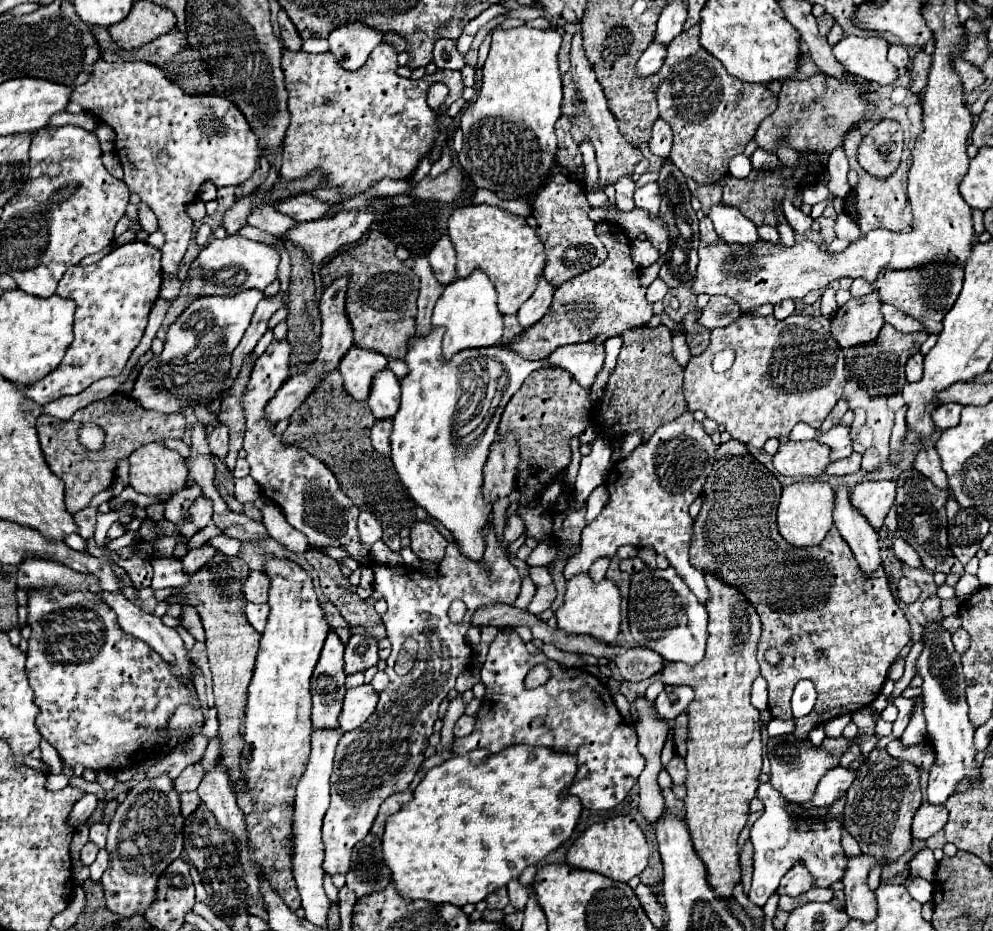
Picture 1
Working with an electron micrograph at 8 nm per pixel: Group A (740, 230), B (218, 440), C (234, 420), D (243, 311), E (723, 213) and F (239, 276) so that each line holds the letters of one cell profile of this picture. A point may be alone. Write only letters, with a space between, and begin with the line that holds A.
A E
B
C
D
F

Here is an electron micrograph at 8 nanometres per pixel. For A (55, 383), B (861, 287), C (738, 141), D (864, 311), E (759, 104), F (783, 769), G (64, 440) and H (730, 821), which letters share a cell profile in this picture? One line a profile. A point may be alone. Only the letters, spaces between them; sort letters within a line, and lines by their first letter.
A
B
C E
D
F
G
H

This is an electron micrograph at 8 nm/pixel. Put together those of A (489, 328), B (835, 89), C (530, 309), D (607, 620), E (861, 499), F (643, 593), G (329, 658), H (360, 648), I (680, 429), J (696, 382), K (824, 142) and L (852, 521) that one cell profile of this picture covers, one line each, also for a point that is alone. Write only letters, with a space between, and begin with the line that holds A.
A
B K
C
D
E
F
G
H
I
J
L

